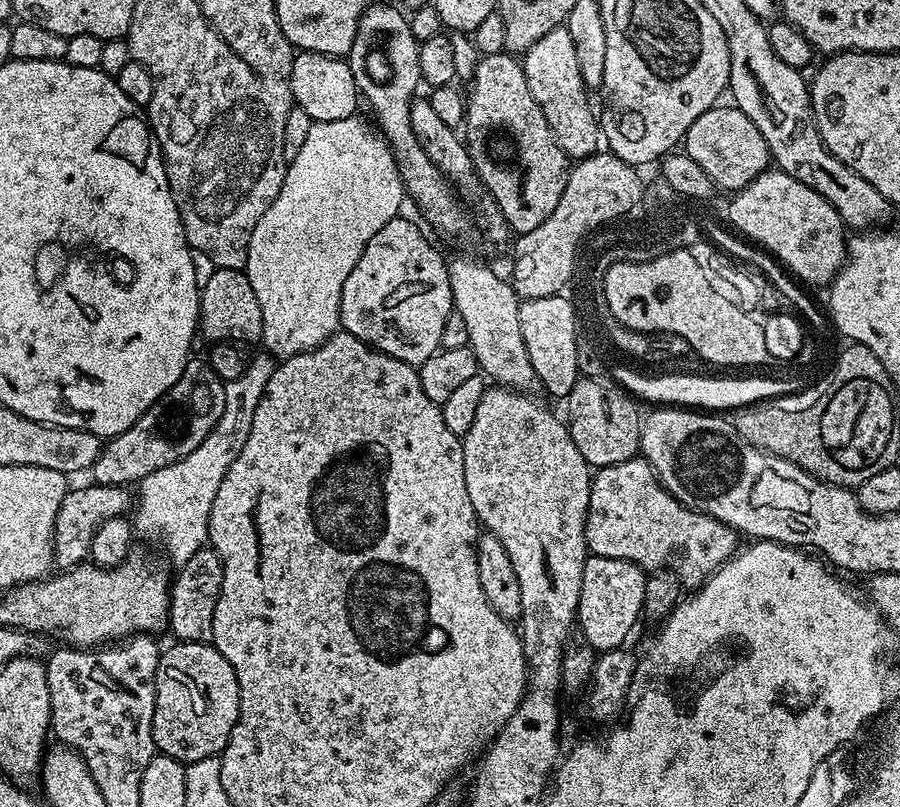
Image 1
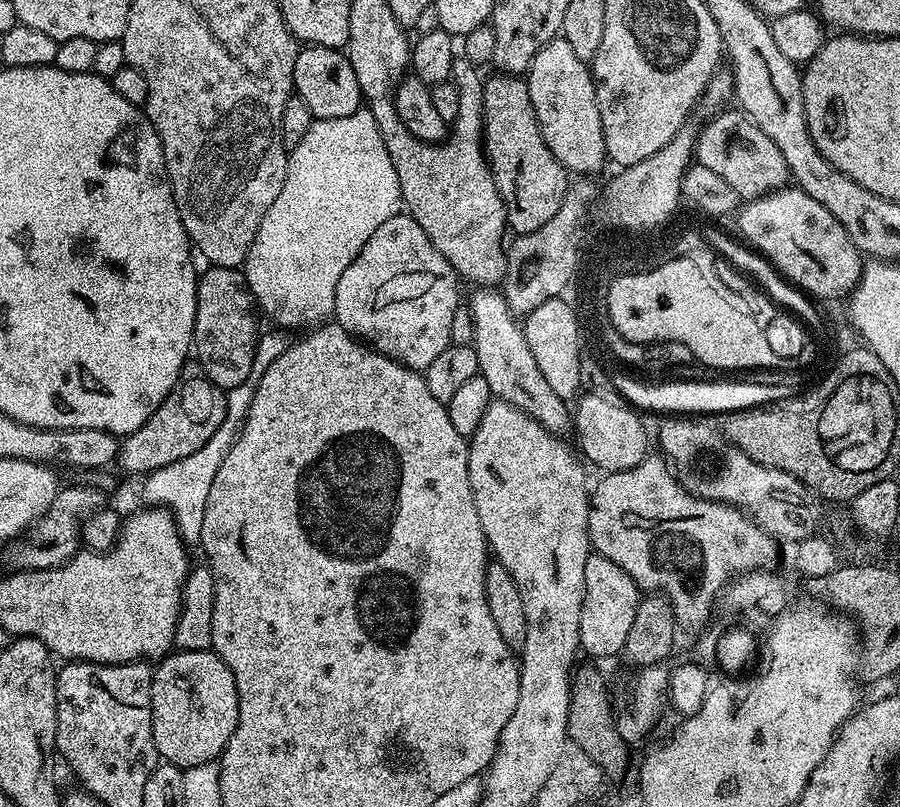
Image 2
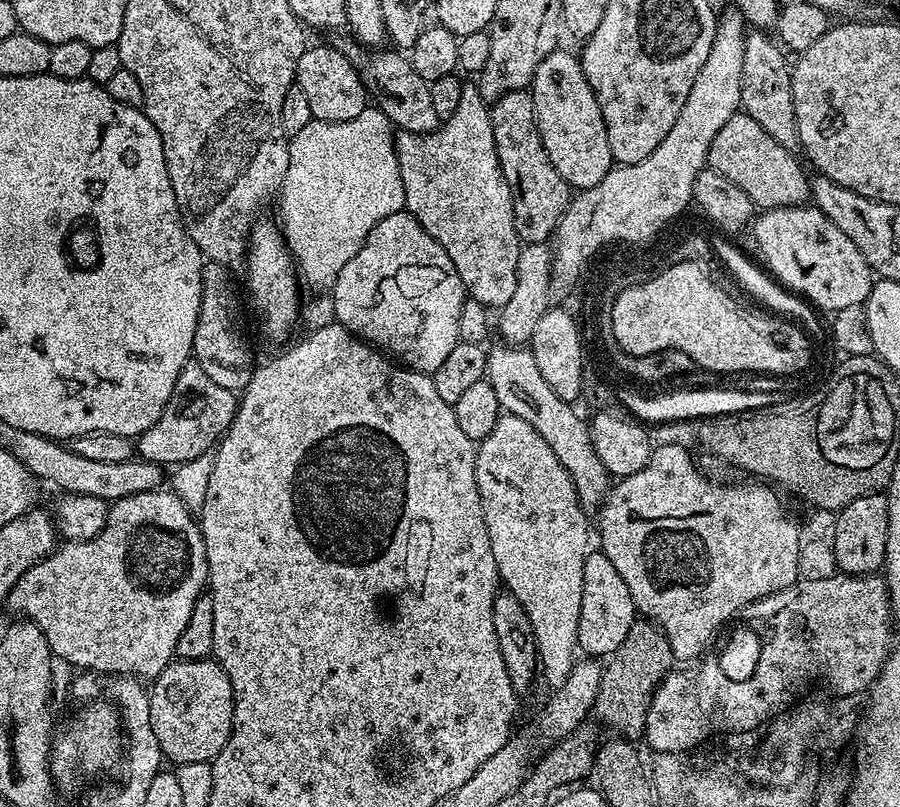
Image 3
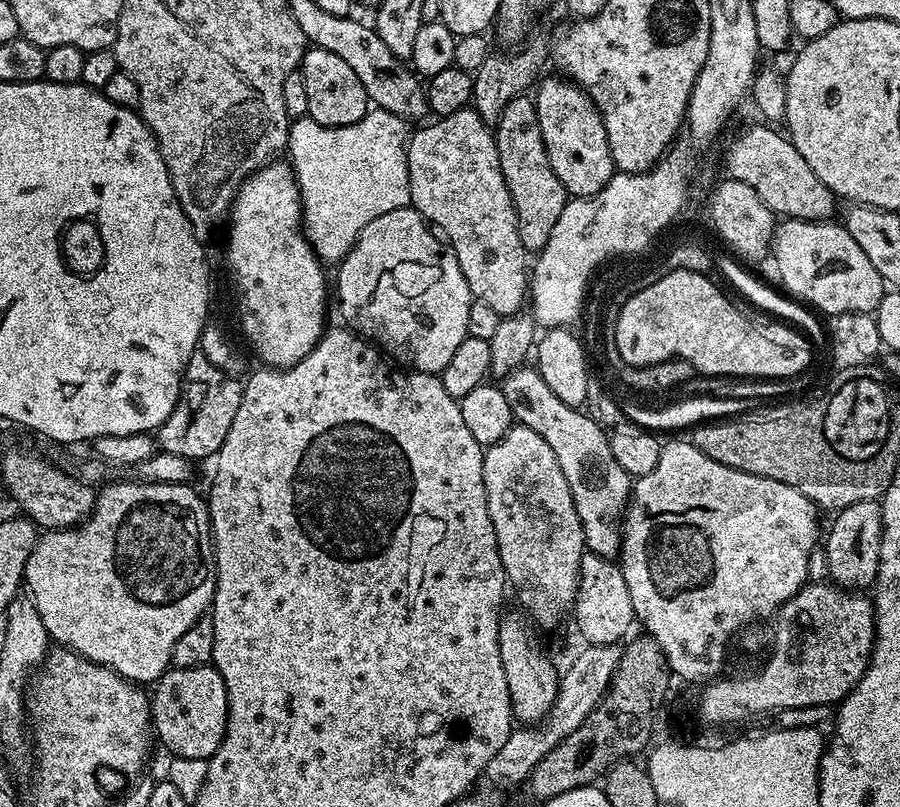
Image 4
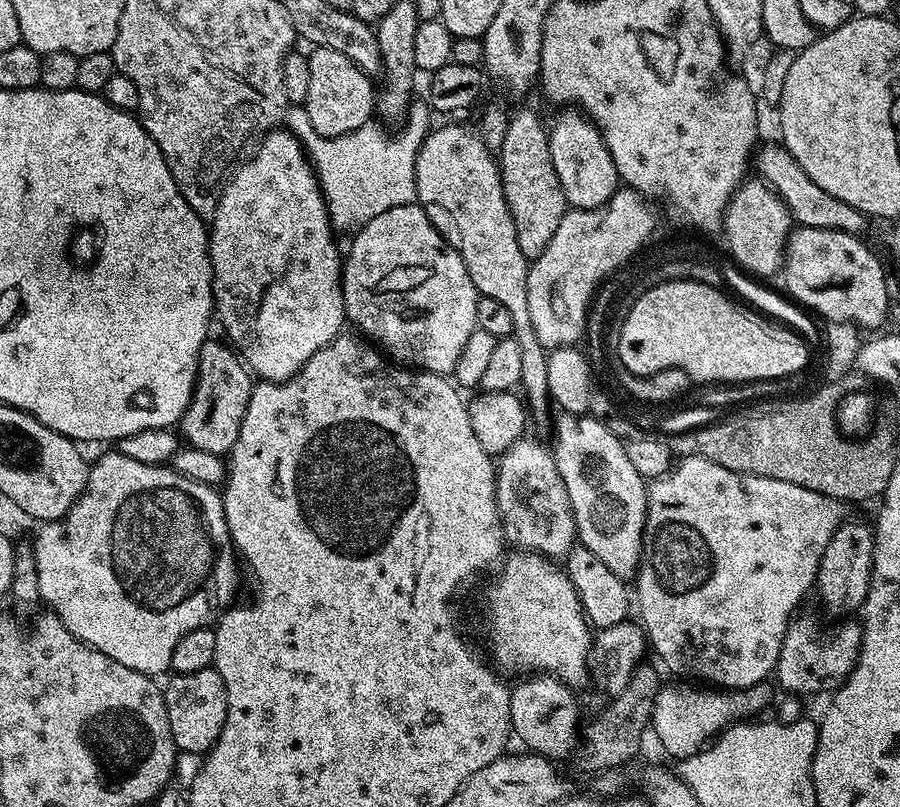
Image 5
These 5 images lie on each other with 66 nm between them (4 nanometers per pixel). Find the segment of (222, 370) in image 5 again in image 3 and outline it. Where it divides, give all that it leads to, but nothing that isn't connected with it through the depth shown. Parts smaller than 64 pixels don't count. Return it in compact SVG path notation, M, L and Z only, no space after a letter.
M190 362L182 374L178 374L178 382L174 382L174 394L170 394L170 402L166 402L166 410L162 410L158 422L154 422L154 426L146 429L135 441L134 448L139 459L175 466L212 452L232 424L237 403L237 393L218 386L202 370L202 366Z

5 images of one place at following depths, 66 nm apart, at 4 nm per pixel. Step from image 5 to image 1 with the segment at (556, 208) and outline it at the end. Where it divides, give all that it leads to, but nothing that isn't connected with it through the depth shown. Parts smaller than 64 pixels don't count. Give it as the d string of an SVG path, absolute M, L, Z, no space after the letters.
M507 51L498 54L490 54L489 56L480 56L477 62L477 68L474 70L470 81L470 87L466 92L466 103L468 109L464 115L464 127L462 129L463 139L468 146L468 153L472 159L472 165L476 167L476 174L480 177L481 185L490 193L493 200L500 208L500 213L504 216L504 222L508 225L513 233L523 234L530 230L542 226L542 222L546 222L546 218L550 218L550 214L554 214L558 202L562 198L562 190L566 190L566 178L570 167L570 157L556 145L554 134L550 130L550 122L546 122L546 114L542 114L542 106L538 106L538 102L534 102L534 94L530 94L530 86L526 86L526 74L524 73L523 63L515 55L509 54Z

